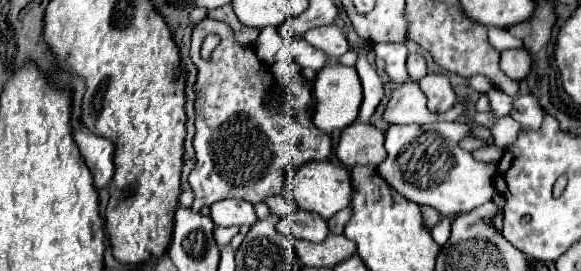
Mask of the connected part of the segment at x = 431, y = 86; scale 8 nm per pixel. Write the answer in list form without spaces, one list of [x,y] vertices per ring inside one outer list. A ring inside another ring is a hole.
[[[428,74],[420,80],[420,88],[428,98],[428,108],[432,112],[446,112],[450,104],[456,102],[456,94],[450,80],[444,74]]]

